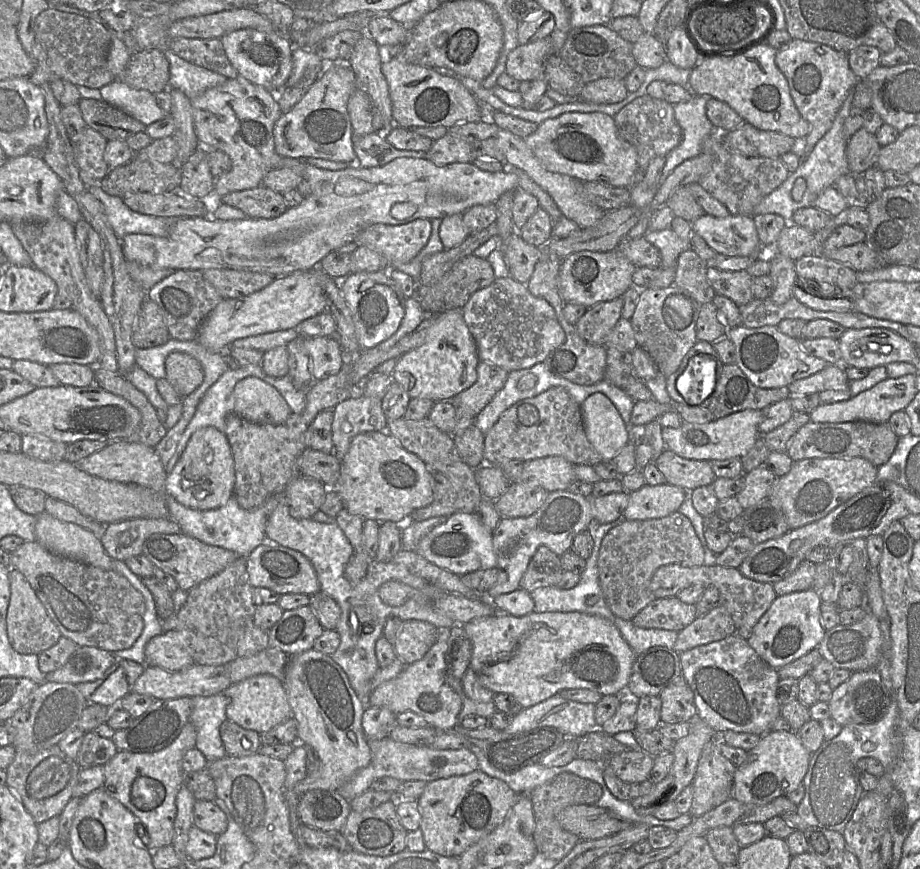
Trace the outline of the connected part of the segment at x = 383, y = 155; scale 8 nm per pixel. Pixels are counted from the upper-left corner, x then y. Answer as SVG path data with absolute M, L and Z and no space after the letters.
M375 131L367 135L353 135L352 143L356 167L381 167L397 158L426 158L426 152L394 148Z

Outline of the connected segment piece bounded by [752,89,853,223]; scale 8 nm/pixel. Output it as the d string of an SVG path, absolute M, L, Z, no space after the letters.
M853 89L847 95L838 110L831 127L816 143L813 150L801 160L798 168L790 173L787 179L774 191L766 195L753 209L752 216L757 214L774 213L782 216L786 223L792 223L794 212L803 207L813 206L818 195L827 187L834 186L836 180L850 173L846 158L846 138L843 125L852 107Z

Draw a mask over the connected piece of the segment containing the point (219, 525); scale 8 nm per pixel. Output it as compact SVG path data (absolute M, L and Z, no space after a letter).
M234 495L228 502L212 510L196 510L183 506L173 497L166 499L169 518L179 524L181 531L208 545L217 546L232 551L241 557L247 557L266 539L266 525L278 502L278 495L271 495L262 506L255 510L245 510L238 504Z

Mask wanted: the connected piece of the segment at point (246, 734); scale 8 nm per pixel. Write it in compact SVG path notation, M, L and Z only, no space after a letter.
M225 720L219 731L226 755L229 757L251 756L258 753L262 746L259 733L246 730L232 721Z

